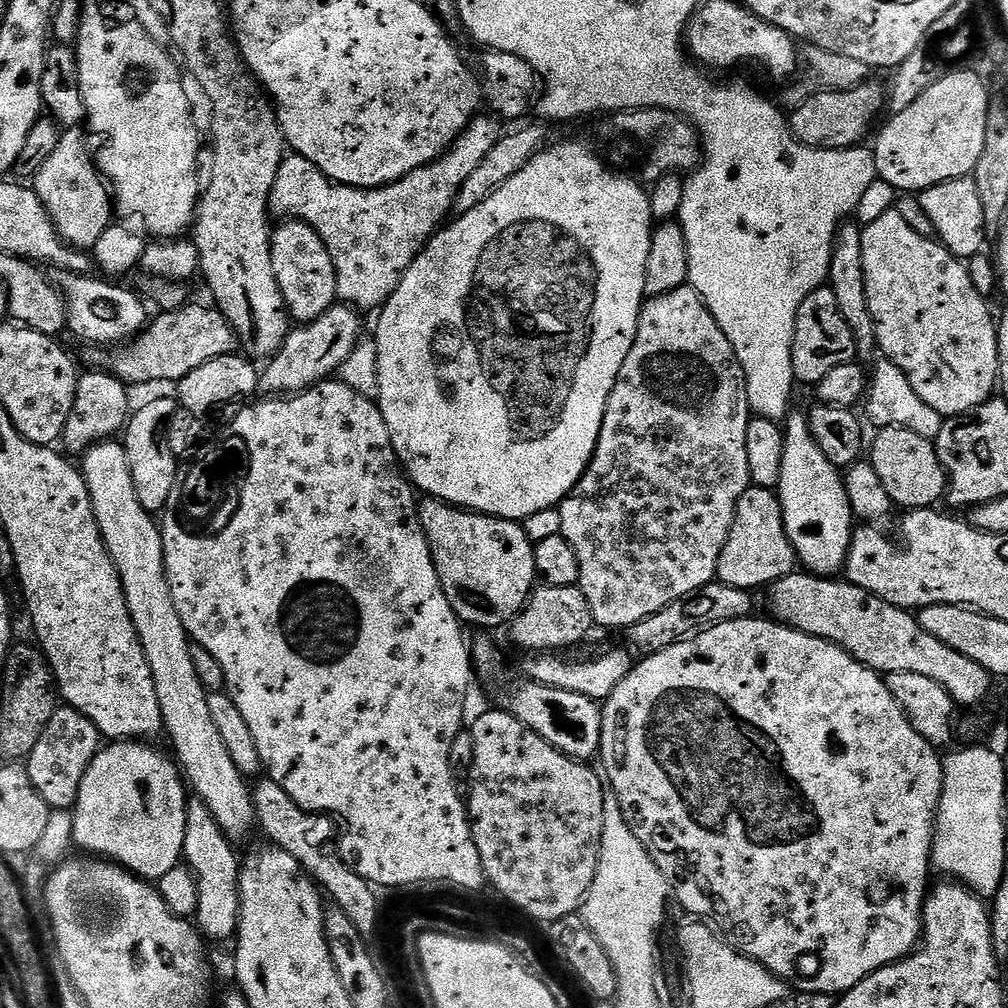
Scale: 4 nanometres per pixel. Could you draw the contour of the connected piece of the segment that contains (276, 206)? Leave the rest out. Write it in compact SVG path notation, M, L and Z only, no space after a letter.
M473 120L440 159L385 188L367 190L333 184L306 158L289 155L274 178L268 199L271 215L308 224L320 235L336 267L336 295L345 305L356 310L379 309L388 303L400 277L449 219L448 211L455 209L456 195L466 178L486 162L486 154L500 141L502 129L492 120Z

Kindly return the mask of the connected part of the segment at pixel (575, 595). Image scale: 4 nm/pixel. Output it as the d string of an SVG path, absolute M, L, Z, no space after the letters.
M540 586L533 591L532 595L528 597L528 604L523 610L521 610L516 619L512 621L510 625L510 631L512 631L512 640L520 648L525 648L528 652L536 652L535 654L548 654L553 650L560 650L556 648L572 648L575 644L580 644L588 636L588 631L594 628L594 621L592 619L592 611L590 610L590 602L586 602L586 594L582 594L582 590L579 586L571 588L570 586L558 586L557 588L551 586Z

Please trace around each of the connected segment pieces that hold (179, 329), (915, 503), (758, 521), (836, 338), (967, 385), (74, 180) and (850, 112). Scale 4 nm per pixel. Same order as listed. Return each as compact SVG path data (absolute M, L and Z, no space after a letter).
M192 302L173 312L161 311L159 315L114 358L113 375L127 385L146 383L155 386L167 380L184 382L198 366L206 366L206 362L214 362L214 358L230 356L237 351L236 332L215 307L199 308Z
M881 428L875 435L876 441L870 444L870 463L882 480L882 486L886 488L893 505L900 510L939 505L939 500L941 503L946 496L948 475L938 458L935 443L905 428Z
M750 486L736 504L734 526L718 558L716 580L726 586L749 590L760 587L764 590L778 583L782 577L789 576L797 564L796 551L786 534L779 495L771 488Z
M821 286L802 302L796 315L794 342L792 343L792 369L799 383L815 386L838 366L846 366L857 359L854 334L838 310L831 287Z
M896 210L885 212L878 222L863 229L862 262L879 351L883 359L894 362L906 374L918 398L945 418L962 416L993 399L1000 375L998 324L988 309L989 301L975 290L967 267L943 244L918 235Z
M68 130L61 135L54 154L46 158L42 170L38 170L34 178L34 191L64 243L77 250L91 250L114 223L114 200L78 133Z
M873 82L859 84L848 92L817 91L790 116L790 131L806 148L855 148L863 145L872 123L886 108L886 92Z

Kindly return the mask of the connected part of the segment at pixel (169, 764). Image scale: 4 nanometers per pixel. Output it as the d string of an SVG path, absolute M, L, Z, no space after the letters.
M121 740L99 749L78 790L72 812L72 839L75 847L80 847L81 853L118 864L142 880L159 882L181 863L190 796L186 791L186 781L173 757L163 756L158 749L148 744L151 743Z

